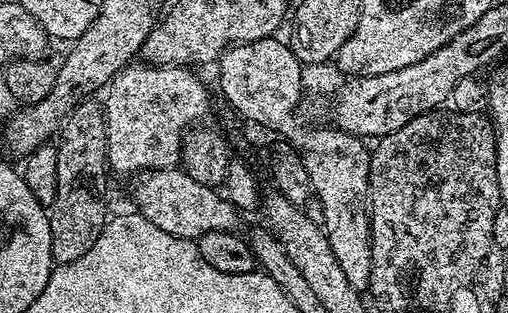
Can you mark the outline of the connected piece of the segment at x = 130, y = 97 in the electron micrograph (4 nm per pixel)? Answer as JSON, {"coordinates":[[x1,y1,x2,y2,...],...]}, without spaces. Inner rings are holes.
{"coordinates":[[143,62,131,63,130,67,122,69,108,85,108,91,105,93,104,111,106,113,106,159,109,167,118,172,130,172,137,174,139,172,151,172,151,170,160,170,161,168,172,168,179,163,182,154,182,137,186,135,191,126,197,125,206,116,206,111,210,108,210,96,206,93,206,84,194,72,186,66,175,65,154,65]]}

